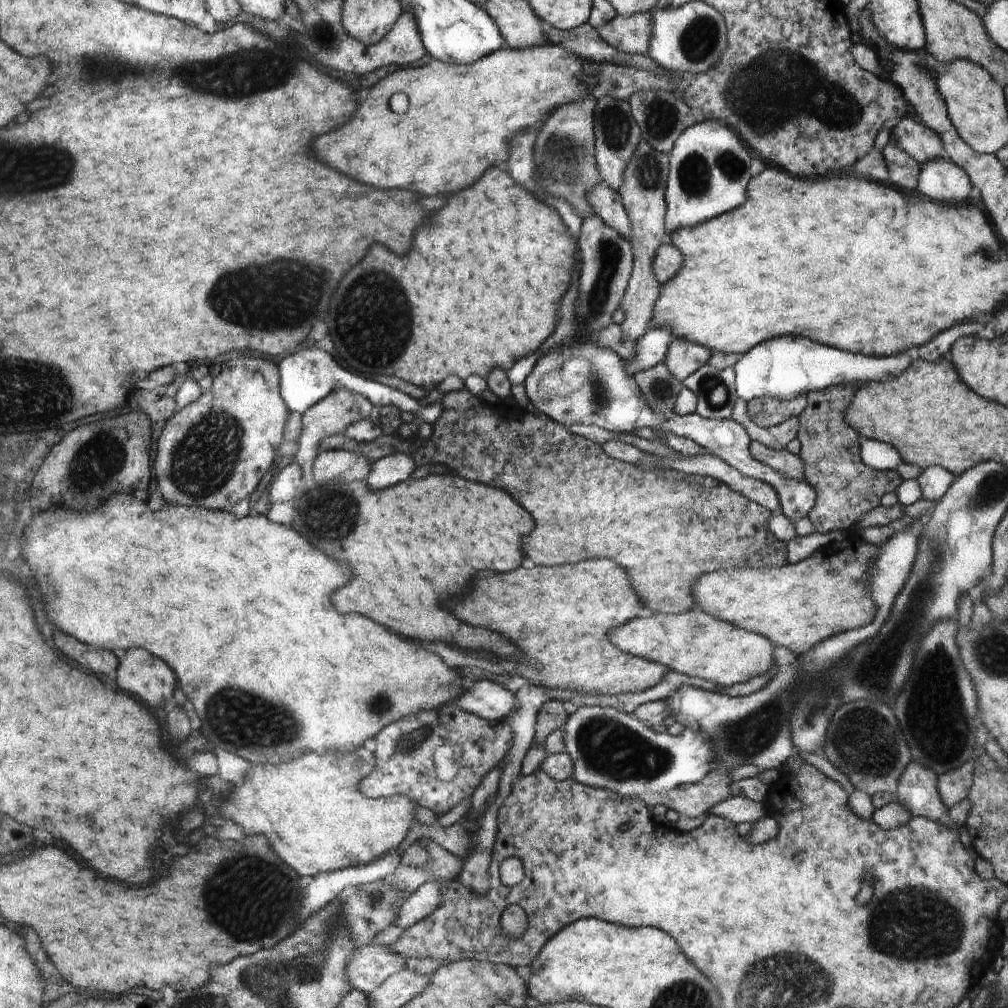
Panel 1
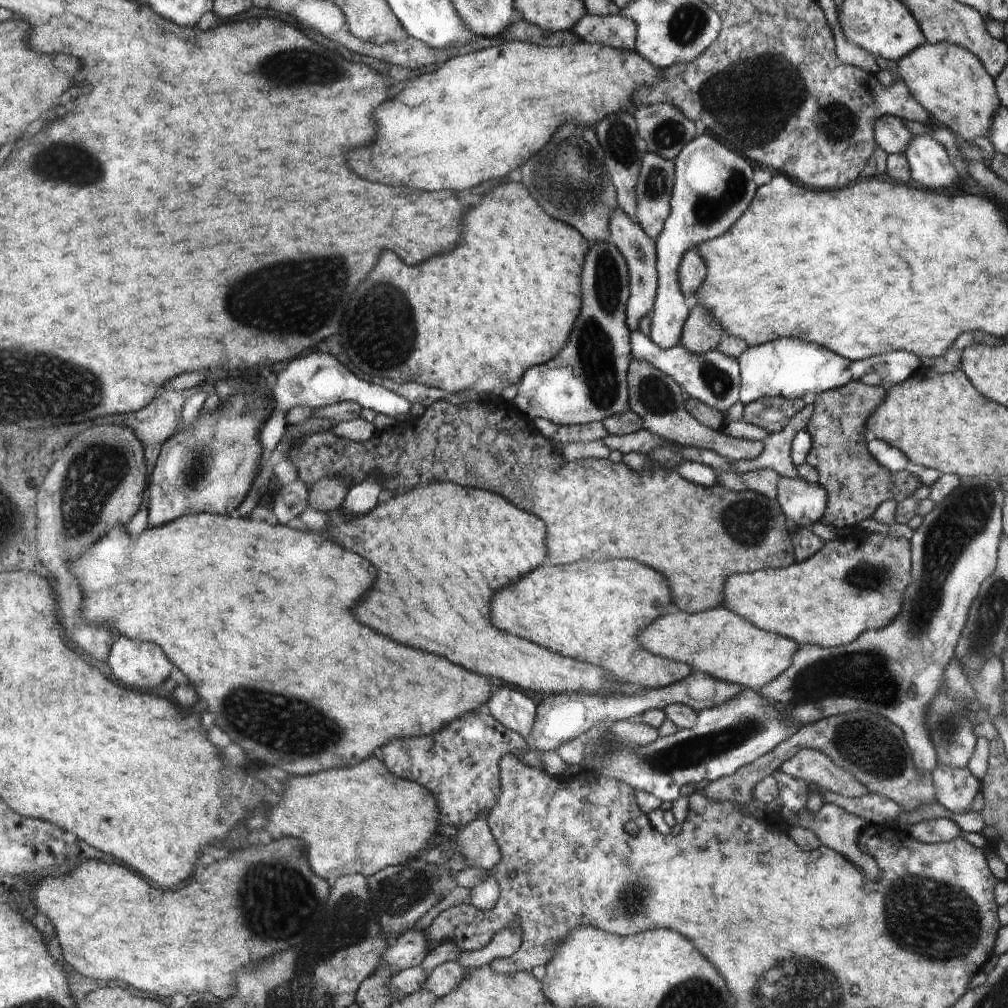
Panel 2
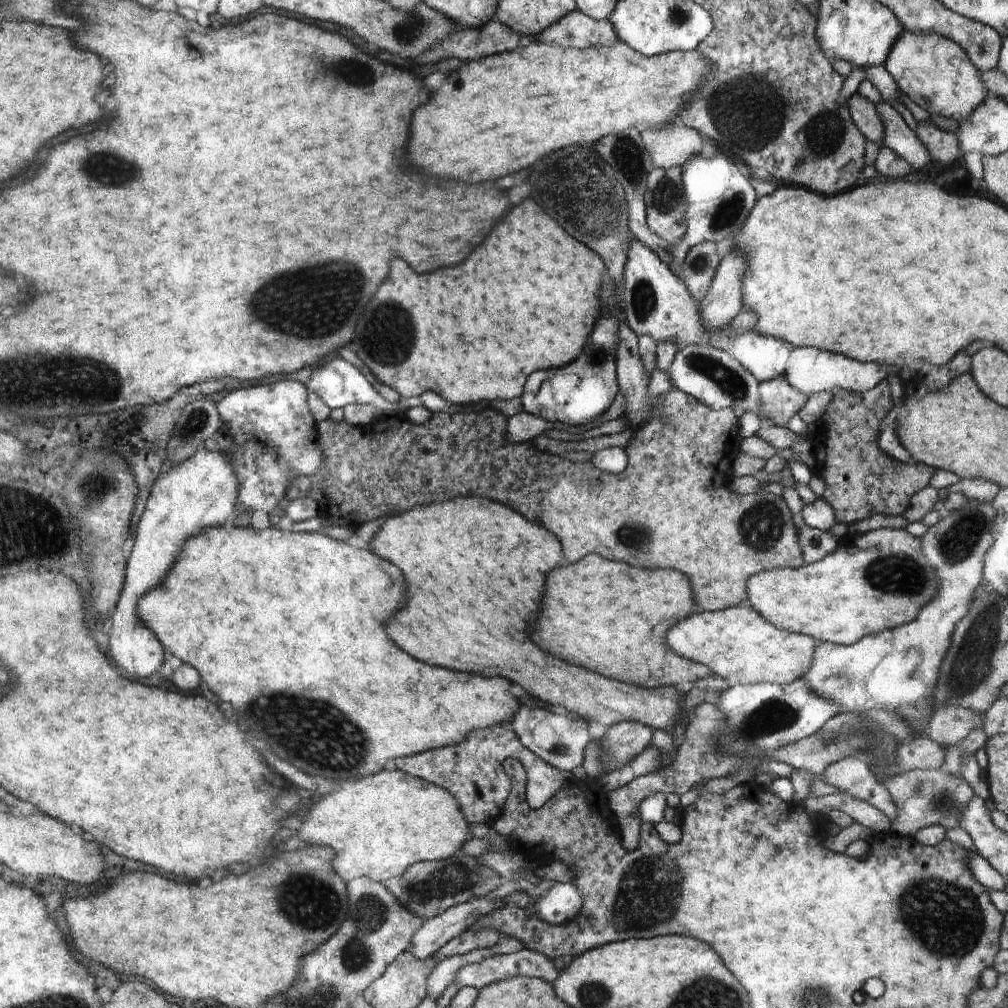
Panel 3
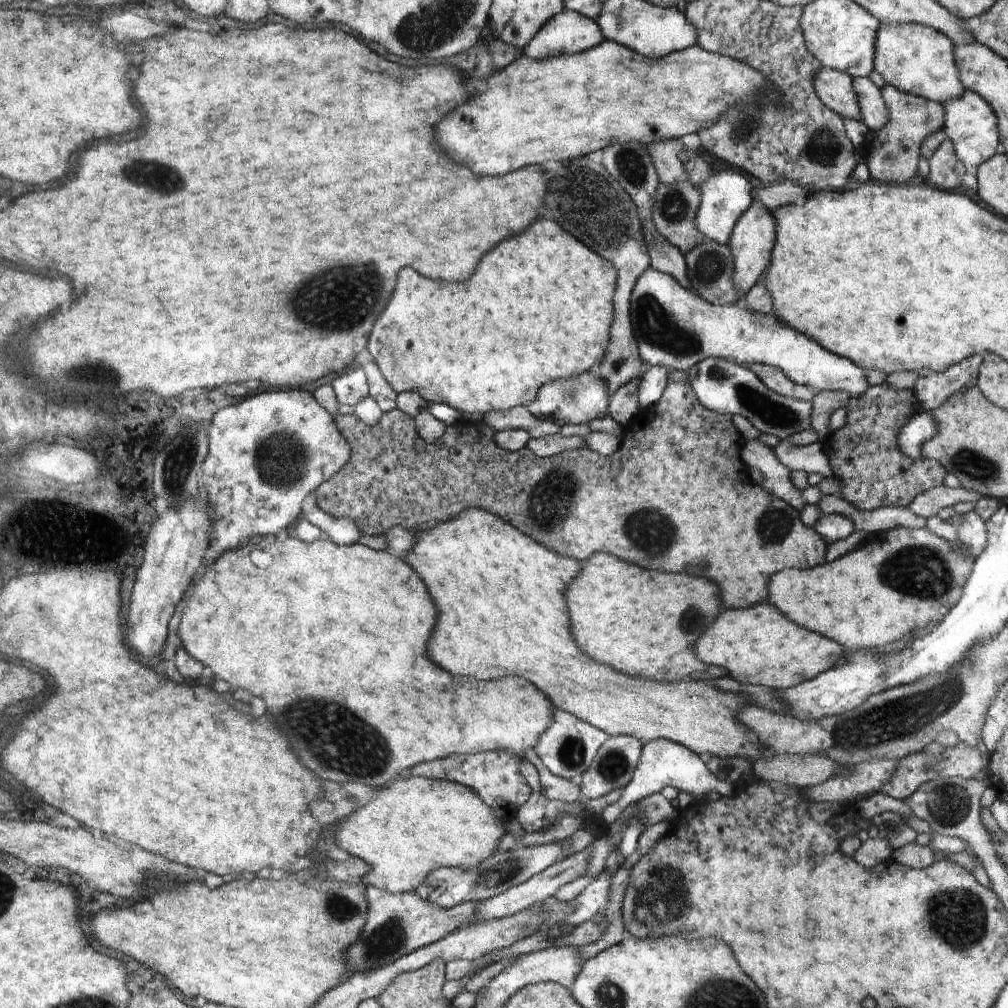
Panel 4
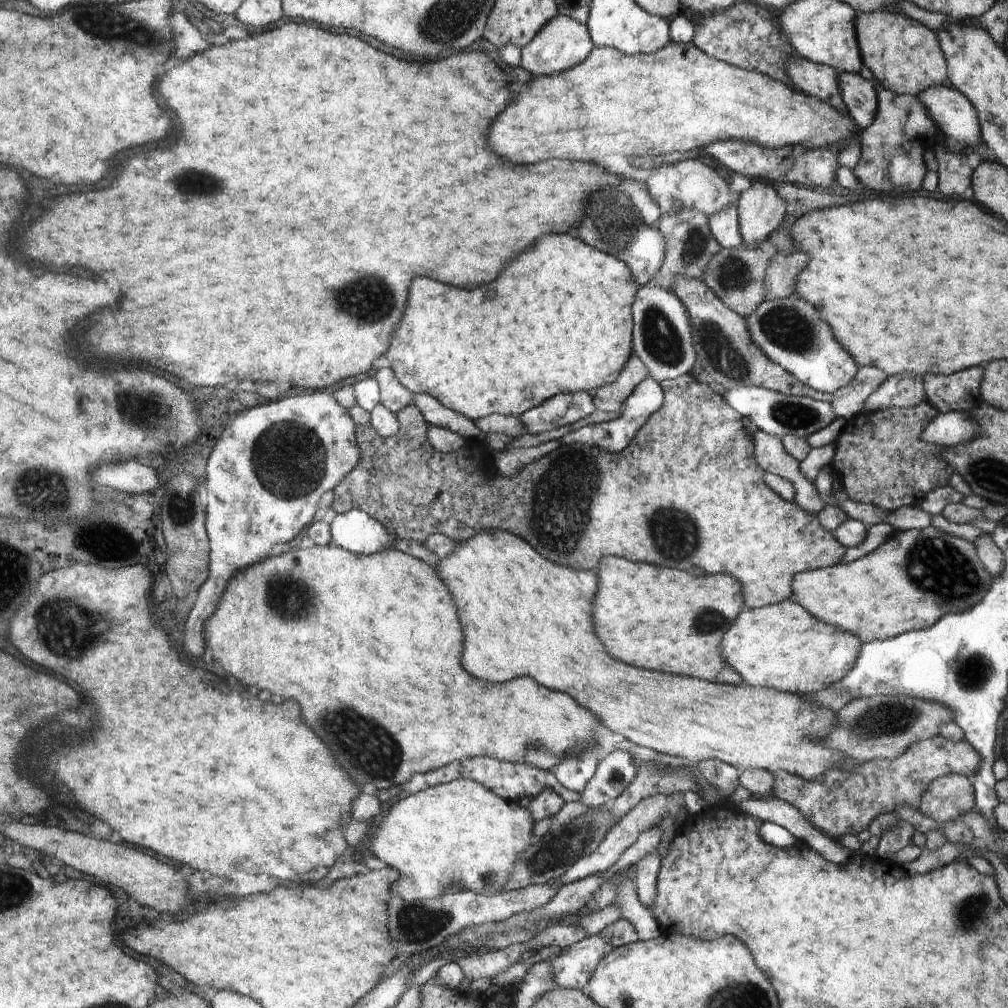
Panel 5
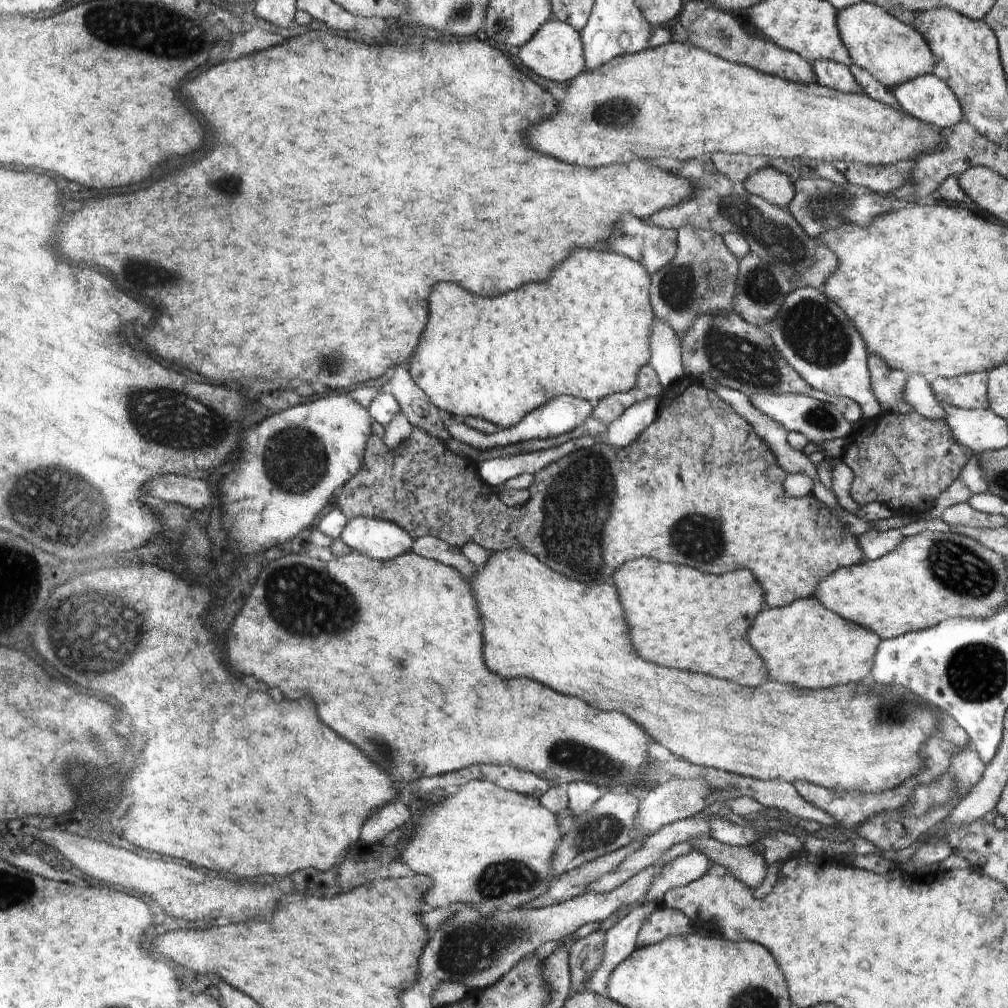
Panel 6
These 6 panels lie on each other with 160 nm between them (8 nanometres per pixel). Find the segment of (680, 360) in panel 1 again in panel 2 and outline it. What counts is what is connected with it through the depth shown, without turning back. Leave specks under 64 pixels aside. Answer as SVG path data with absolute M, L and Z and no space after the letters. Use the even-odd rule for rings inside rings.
M697 301L691 304L691 311L684 331L681 332L680 345L690 352L700 354L718 348L726 334L718 319Z

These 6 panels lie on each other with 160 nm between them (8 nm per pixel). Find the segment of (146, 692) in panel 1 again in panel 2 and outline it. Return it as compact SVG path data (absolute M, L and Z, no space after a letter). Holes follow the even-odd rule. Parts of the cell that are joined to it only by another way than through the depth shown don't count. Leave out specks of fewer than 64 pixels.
M118 636L116 644L113 644L108 660L114 674L128 686L140 688L140 690L156 690L162 682L166 682L172 676L172 670L176 668L174 662L168 658L165 649L159 644L148 644L145 640Z

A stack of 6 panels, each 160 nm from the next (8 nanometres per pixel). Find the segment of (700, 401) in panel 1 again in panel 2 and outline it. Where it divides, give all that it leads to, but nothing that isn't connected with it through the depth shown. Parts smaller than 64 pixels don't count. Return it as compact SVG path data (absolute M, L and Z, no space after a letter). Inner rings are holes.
M638 330L632 332L632 357L649 362L654 368L665 372L681 386L683 391L707 404L707 407L724 413L739 400L741 391L739 359L720 352L720 349L713 348L704 354L690 352L680 344L663 349L655 345L644 332Z

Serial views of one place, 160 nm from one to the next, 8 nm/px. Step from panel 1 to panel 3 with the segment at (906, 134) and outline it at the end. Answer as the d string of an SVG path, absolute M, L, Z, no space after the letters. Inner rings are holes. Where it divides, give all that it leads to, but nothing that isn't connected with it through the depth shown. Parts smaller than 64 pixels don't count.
M858 92L850 95L849 100L850 112L856 127L870 139L870 142L874 141L879 146L883 146L884 122L875 104Z

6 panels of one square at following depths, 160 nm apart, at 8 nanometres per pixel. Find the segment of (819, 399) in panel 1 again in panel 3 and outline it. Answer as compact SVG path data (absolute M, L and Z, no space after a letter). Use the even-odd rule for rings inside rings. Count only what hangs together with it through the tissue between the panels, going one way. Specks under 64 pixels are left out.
M880 382L876 387L863 393L855 393L851 390L839 389L835 391L832 402L827 411L816 421L816 428L811 434L814 446L812 452L820 452L824 456L822 469L817 473L824 479L826 490L822 498L834 509L836 521L853 526L857 522L863 522L875 514L884 516L902 515L909 505L911 496L929 486L930 479L936 473L936 469L916 462L903 463L888 456L878 446L880 422L892 408L892 396L888 382Z

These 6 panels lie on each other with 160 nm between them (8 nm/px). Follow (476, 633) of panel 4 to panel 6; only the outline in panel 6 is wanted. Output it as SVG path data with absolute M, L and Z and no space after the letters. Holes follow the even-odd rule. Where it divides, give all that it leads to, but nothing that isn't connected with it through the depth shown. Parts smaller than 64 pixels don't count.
M522 546L518 549L491 552L489 563L479 569L477 576L470 579L470 582L473 585L475 596L478 598L478 604L482 608L482 622L486 628L486 664L490 664L492 672L498 672L500 676L506 676L506 678L532 678L532 680L538 680L540 684L554 688L556 692L566 692L570 696L578 696L578 698L586 700L588 704L594 704L594 708L602 708L608 712L610 710L624 712L634 722L642 724L642 728L646 728L646 732L650 732L650 736L654 736L654 740L660 742L664 748L672 750L680 758L695 765L728 771L745 777L754 777L763 781L782 779L790 784L795 781L806 781L836 791L881 793L900 787L905 780L922 772L925 768L925 760L921 756L921 748L925 747L926 741L935 733L940 735L938 732L941 720L938 716L939 710L930 706L921 696L915 695L904 687L866 680L862 683L830 688L830 690L804 690L804 688L794 688L790 684L780 684L780 682L766 682L766 684L762 684L762 688L748 688L748 686L738 686L734 682L718 680L718 678L712 678L706 674L694 674L694 672L664 668L664 666L646 662L636 654L636 650L630 642L624 608L618 600L618 592L614 586L600 583L587 584L565 577L538 560L537 556L529 553Z

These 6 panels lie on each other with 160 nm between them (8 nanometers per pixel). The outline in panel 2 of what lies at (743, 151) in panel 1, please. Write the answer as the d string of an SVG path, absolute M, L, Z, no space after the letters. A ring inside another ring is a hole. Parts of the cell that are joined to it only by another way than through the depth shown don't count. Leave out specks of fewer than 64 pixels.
M690 132L674 155L676 178L670 199L672 210L665 220L664 230L657 245L657 300L651 312L650 340L660 348L669 349L680 344L681 332L688 322L691 304L681 291L678 269L686 251L697 248L702 242L724 236L733 224L748 210L756 196L755 180L758 164L730 150L714 132L694 137Z

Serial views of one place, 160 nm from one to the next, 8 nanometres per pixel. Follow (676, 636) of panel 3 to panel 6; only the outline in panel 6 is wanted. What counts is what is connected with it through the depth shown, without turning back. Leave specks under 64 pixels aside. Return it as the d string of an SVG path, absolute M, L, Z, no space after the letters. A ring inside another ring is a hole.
M814 596L795 600L784 608L761 612L753 620L749 640L766 660L774 680L794 684L798 688L822 690L868 680L882 638L870 629L828 610Z

